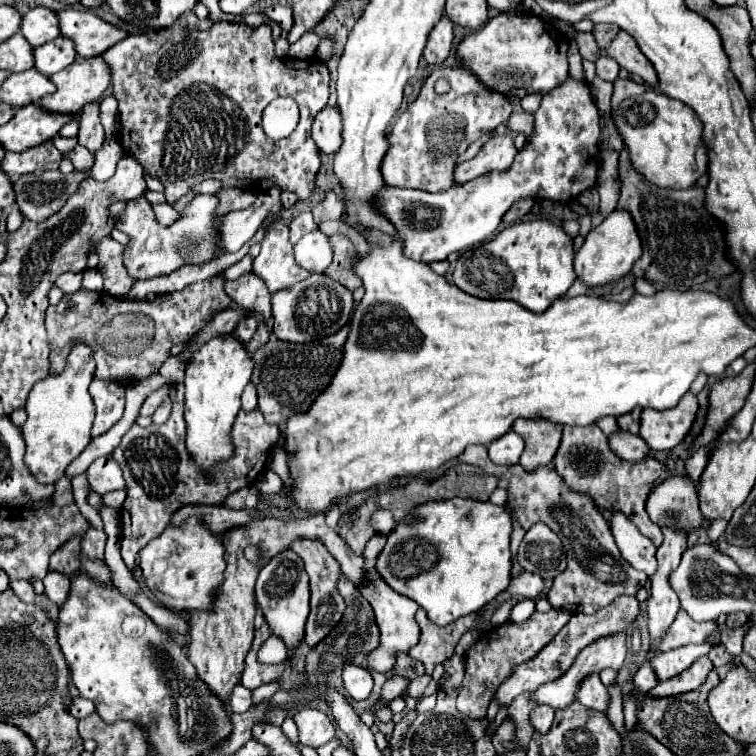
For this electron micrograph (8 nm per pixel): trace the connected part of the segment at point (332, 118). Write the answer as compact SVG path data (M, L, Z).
M326 106L312 124L312 138L326 154L336 152L342 146L342 114L336 106Z

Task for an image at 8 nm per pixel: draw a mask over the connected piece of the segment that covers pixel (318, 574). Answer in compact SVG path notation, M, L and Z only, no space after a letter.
M296 538L290 544L290 550L294 550L306 566L306 572L310 576L310 590L312 590L312 598L310 598L310 614L308 614L308 622L306 622L306 644L308 646L316 646L316 642L320 642L322 638L326 638L326 634L340 622L342 618L342 610L344 610L344 602L342 596L336 590L336 580L340 574L340 566L338 562L332 558L332 554L326 550L326 546L322 544L322 540L310 540L310 538Z

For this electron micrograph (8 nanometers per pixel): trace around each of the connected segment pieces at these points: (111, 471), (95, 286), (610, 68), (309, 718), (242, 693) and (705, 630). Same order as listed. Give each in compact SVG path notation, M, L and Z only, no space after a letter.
M94 460L87 469L87 478L90 488L101 496L126 486L122 471L114 460Z
M88 268L84 272L84 280L82 280L82 286L86 290L102 290L102 276L96 268Z
M600 56L598 60L596 60L596 74L598 74L598 78L602 78L602 80L614 80L616 76L618 76L618 70L620 70L620 66L618 66L618 62L614 62L612 58L608 58L608 56Z
M302 708L294 722L300 730L300 744L306 744L310 748L324 746L336 736L336 726L328 714L314 708Z
M238 684L238 686L234 688L234 692L232 692L232 698L230 698L230 708L232 708L232 712L242 714L242 712L250 710L250 706L252 706L252 690L248 690L248 688L244 688L242 684Z
M680 610L678 618L674 620L674 626L670 626L670 634L662 640L662 650L686 646L686 644L702 644L710 634L718 630L716 622L694 622L690 616Z

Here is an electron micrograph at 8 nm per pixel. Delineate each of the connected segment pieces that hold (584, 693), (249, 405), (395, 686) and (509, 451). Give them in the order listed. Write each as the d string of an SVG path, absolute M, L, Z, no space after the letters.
M592 674L590 678L586 676L586 678L580 682L580 688L578 688L578 700L580 700L584 706L588 706L588 708L606 712L608 692L606 692L606 686L600 682L598 674Z
M248 384L244 394L242 394L242 408L244 410L254 410L258 404L258 398L256 398L256 390L254 390L254 384Z
M390 678L384 686L384 700L394 700L402 690L404 690L406 682L402 682L402 678Z
M512 430L506 432L502 438L498 438L498 442L490 442L488 444L488 456L498 466L518 464L522 450L524 450L524 442Z

